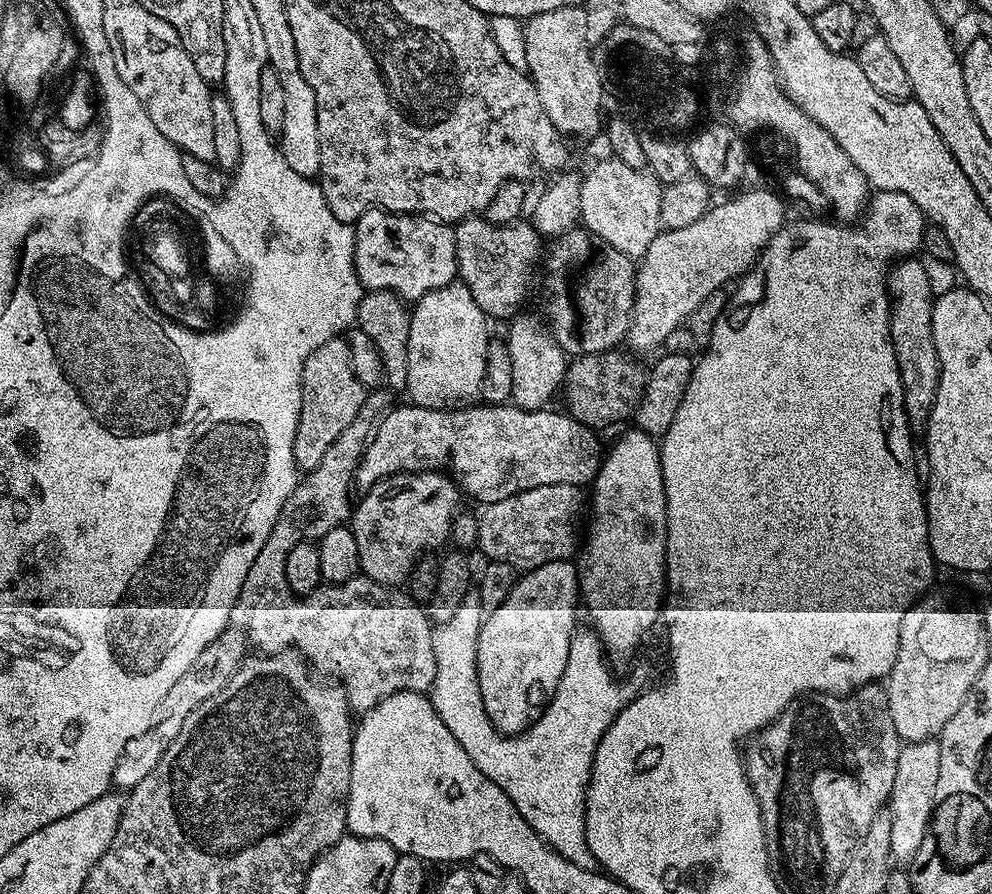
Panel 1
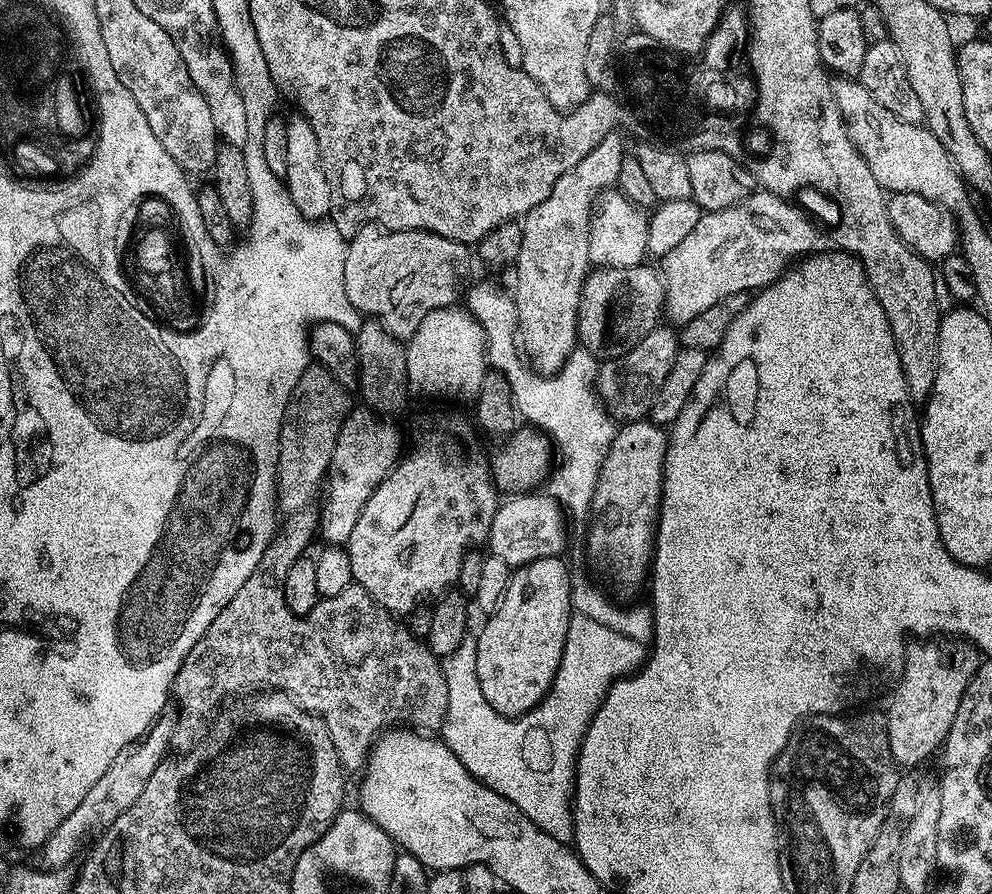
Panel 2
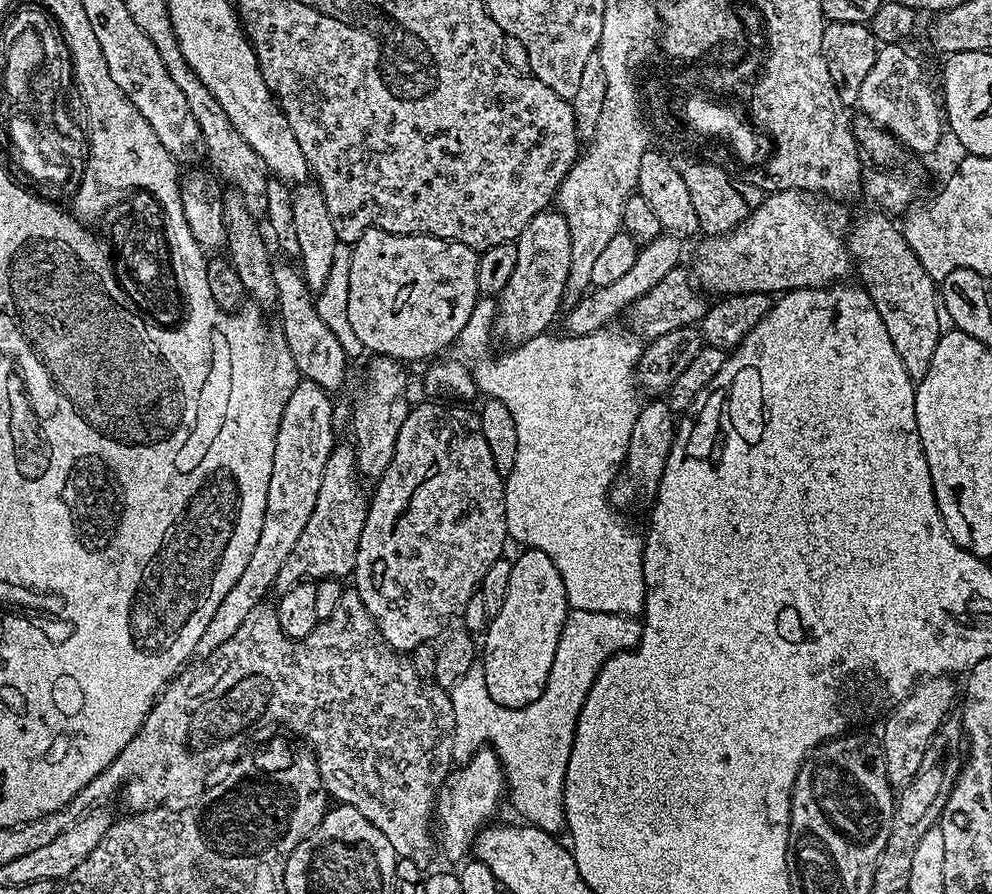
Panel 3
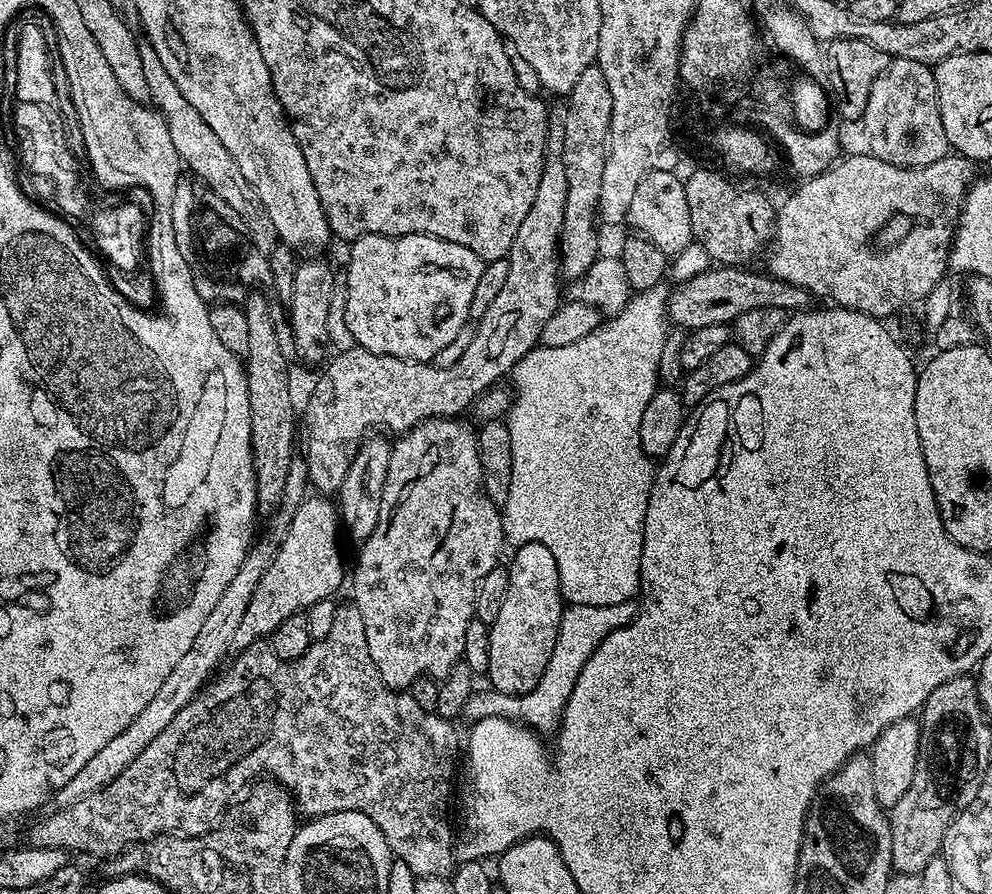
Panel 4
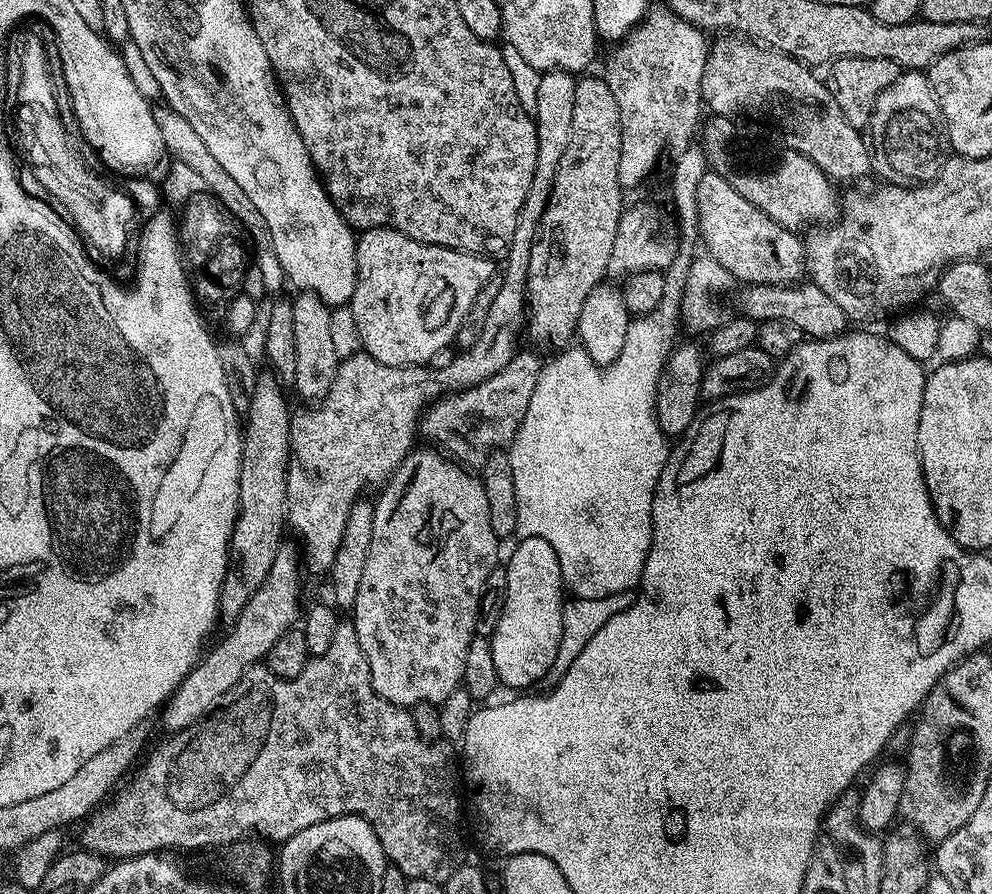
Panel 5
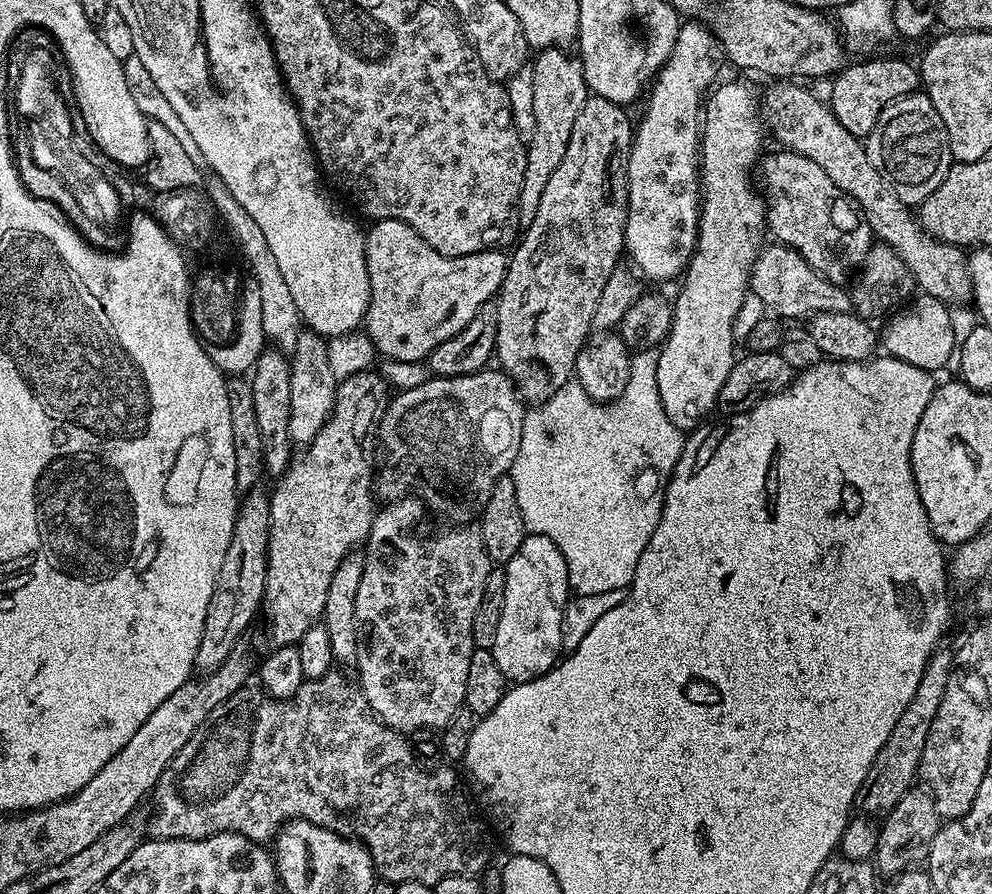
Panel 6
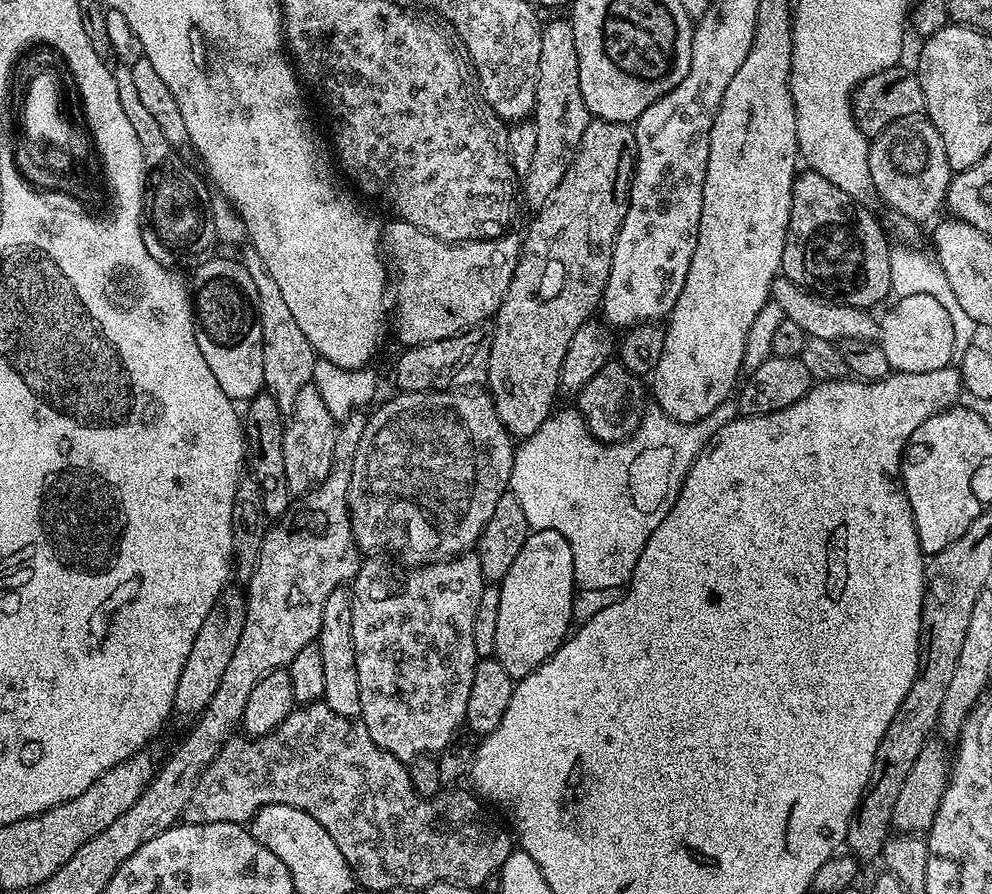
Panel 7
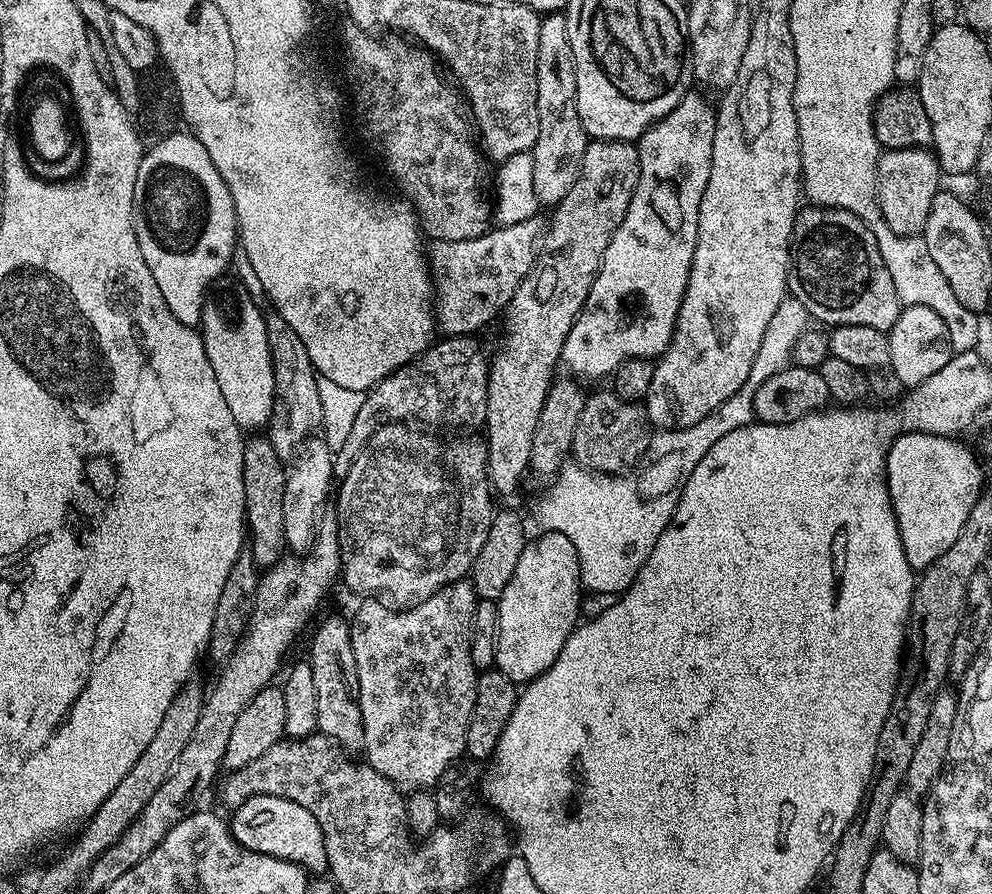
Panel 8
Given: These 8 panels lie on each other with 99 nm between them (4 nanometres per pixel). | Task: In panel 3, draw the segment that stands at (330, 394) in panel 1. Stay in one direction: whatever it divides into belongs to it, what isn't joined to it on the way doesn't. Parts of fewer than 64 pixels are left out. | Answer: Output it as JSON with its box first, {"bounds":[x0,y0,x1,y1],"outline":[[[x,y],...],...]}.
{"bounds":[195,379,338,658],"outline":[[[301,379],[290,394],[282,410],[282,418],[274,442],[274,470],[270,470],[270,490],[266,490],[266,514],[262,518],[262,534],[254,546],[254,554],[250,554],[250,562],[246,562],[246,570],[242,570],[238,578],[233,580],[230,594],[226,594],[226,598],[222,598],[222,602],[216,604],[214,618],[210,618],[210,626],[201,628],[195,650],[197,657],[207,658],[216,652],[218,646],[222,646],[222,642],[226,642],[238,630],[238,626],[242,626],[250,610],[254,610],[265,601],[267,596],[264,595],[275,589],[278,574],[282,566],[286,566],[286,558],[290,558],[290,550],[294,550],[310,514],[314,514],[314,502],[318,502],[318,486],[322,486],[322,470],[326,470],[326,458],[330,458],[333,448],[338,443],[336,432],[332,429],[331,398],[333,397],[327,391],[306,379]]]}

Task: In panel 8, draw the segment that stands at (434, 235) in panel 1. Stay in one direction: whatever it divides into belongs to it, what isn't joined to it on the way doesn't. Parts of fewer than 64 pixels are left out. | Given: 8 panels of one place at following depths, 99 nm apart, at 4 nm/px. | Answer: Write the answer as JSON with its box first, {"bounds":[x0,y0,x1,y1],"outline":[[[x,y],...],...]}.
{"bounds":[426,215,545,337],"outline":[[[537,215],[526,222],[517,222],[515,226],[493,227],[478,238],[462,242],[437,240],[431,245],[433,248],[427,249],[426,260],[430,265],[434,289],[434,319],[445,337],[479,333],[479,328],[486,327],[496,315],[497,319],[507,309],[510,298],[514,298],[514,290],[518,290],[536,263],[538,245],[545,228],[545,221]]]}

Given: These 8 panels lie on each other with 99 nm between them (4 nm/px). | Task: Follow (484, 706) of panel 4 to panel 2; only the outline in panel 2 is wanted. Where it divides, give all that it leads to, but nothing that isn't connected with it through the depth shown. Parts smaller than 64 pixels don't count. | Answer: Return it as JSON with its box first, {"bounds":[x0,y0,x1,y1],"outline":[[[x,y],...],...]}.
{"bounds":[442,614,646,841],"outline":[[[574,614],[568,620],[562,662],[551,690],[531,712],[513,718],[498,714],[498,710],[486,702],[482,686],[478,686],[476,641],[466,638],[444,664],[448,709],[442,739],[475,780],[482,781],[490,790],[502,794],[502,798],[514,802],[514,806],[518,806],[518,810],[522,810],[522,814],[526,814],[526,818],[530,818],[530,822],[534,822],[546,834],[556,840],[571,841],[572,797],[576,787],[576,756],[580,752],[580,744],[610,686],[615,680],[639,672],[644,667],[645,659],[646,646],[642,642],[634,642],[634,638],[626,638],[626,634],[618,634],[615,630],[601,626],[599,622],[593,622],[591,618]]]}

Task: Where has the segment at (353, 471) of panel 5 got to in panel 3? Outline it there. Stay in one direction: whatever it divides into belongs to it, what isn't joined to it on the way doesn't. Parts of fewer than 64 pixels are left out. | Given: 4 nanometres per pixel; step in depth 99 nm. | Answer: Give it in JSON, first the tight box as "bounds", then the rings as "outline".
{"bounds":[494,210,570,350],"outline":[[[545,210],[534,214],[514,241],[517,261],[514,274],[498,297],[498,311],[494,325],[495,343],[511,350],[536,335],[547,333],[552,319],[560,310],[560,302],[567,291],[570,272],[570,228],[559,210]]]}

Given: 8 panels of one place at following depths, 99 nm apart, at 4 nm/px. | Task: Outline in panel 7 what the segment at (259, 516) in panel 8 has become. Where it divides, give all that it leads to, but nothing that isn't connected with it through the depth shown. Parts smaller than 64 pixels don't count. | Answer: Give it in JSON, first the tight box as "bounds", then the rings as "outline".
{"bounds":[242,394,290,518],"outline":[[[261,394],[247,401],[242,412],[244,430],[244,459],[246,472],[258,482],[264,515],[268,518],[279,518],[288,511],[290,497],[286,486],[286,465],[282,463],[282,438],[284,437],[285,415],[272,395]]]}

